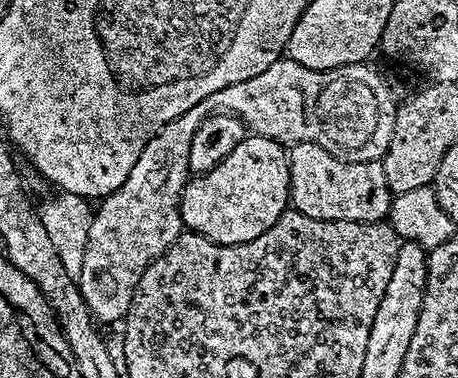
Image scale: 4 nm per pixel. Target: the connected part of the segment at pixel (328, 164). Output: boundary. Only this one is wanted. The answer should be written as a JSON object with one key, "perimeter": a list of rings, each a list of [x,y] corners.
{"perimeter":[[[295,142],[288,147],[289,201],[292,209],[311,216],[311,220],[351,220],[352,222],[383,222],[388,219],[394,195],[389,191],[383,164],[349,162],[337,158],[319,144]]]}

